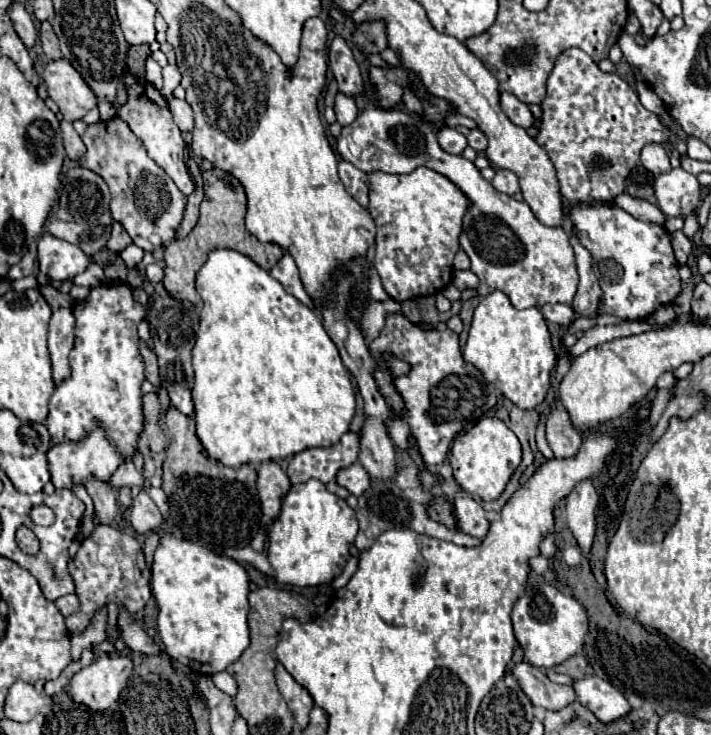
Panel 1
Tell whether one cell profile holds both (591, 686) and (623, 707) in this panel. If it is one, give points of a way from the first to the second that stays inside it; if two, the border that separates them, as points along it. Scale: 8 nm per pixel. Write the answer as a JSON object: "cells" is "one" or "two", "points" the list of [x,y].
{"cells":"one","points":[[605,700]]}

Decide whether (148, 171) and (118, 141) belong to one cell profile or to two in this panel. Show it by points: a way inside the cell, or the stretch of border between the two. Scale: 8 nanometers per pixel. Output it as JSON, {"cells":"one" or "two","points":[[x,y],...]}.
{"cells":"one","points":[[136,155]]}

